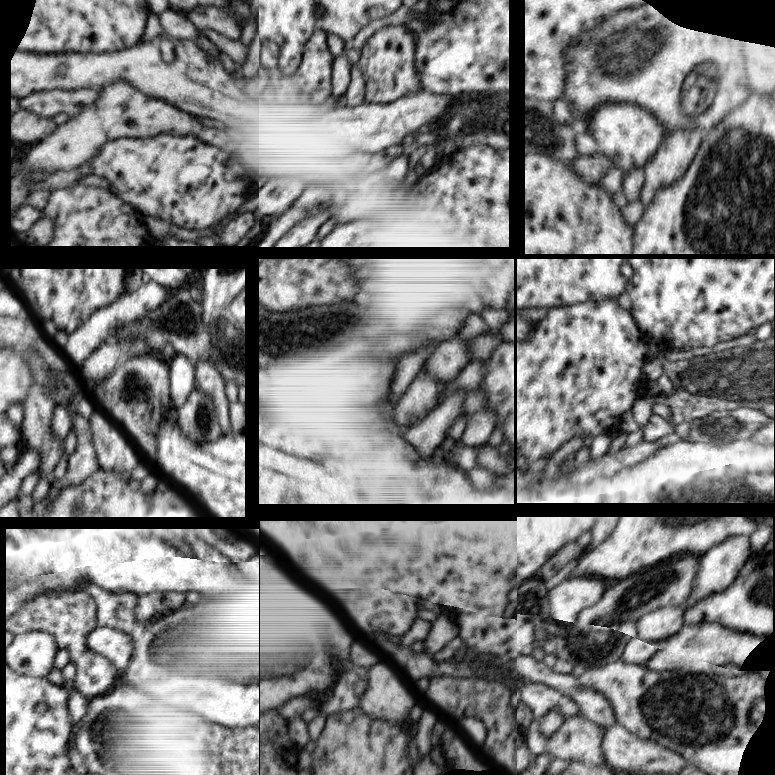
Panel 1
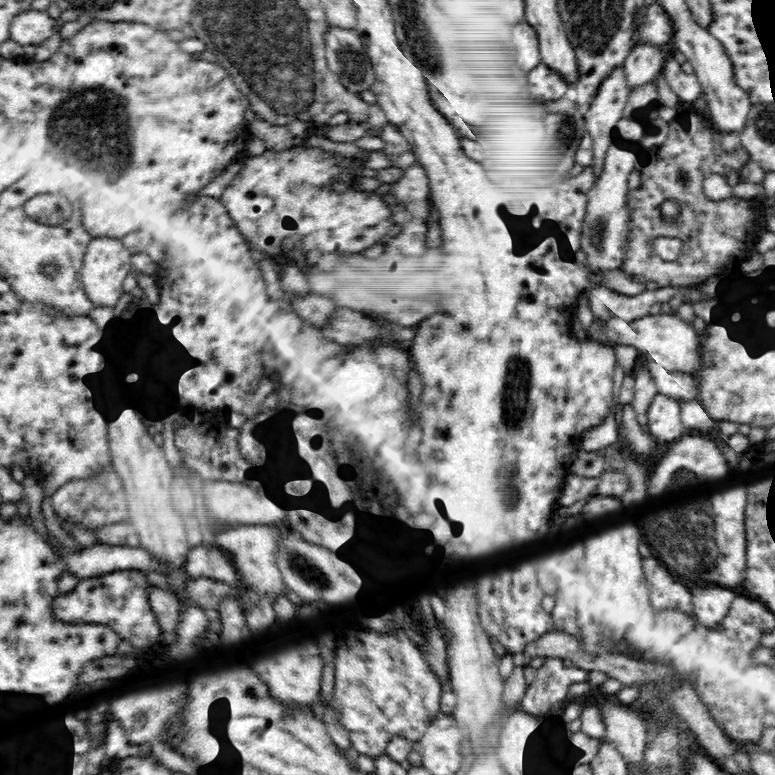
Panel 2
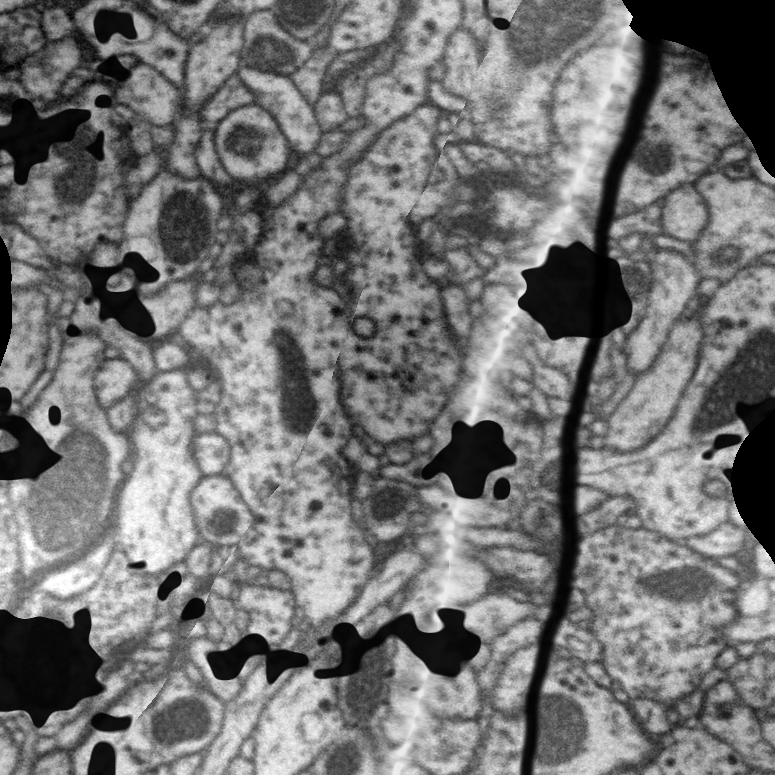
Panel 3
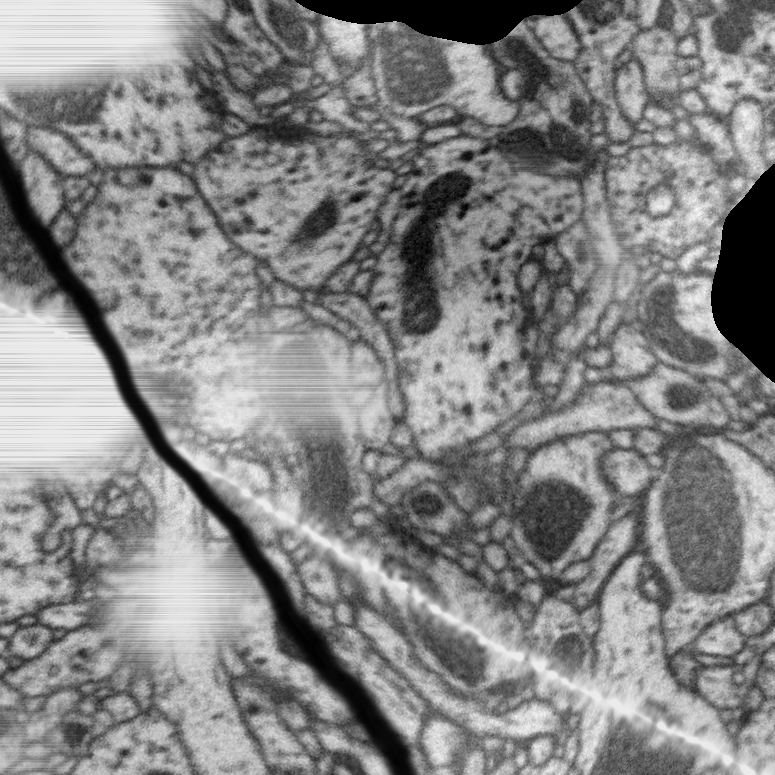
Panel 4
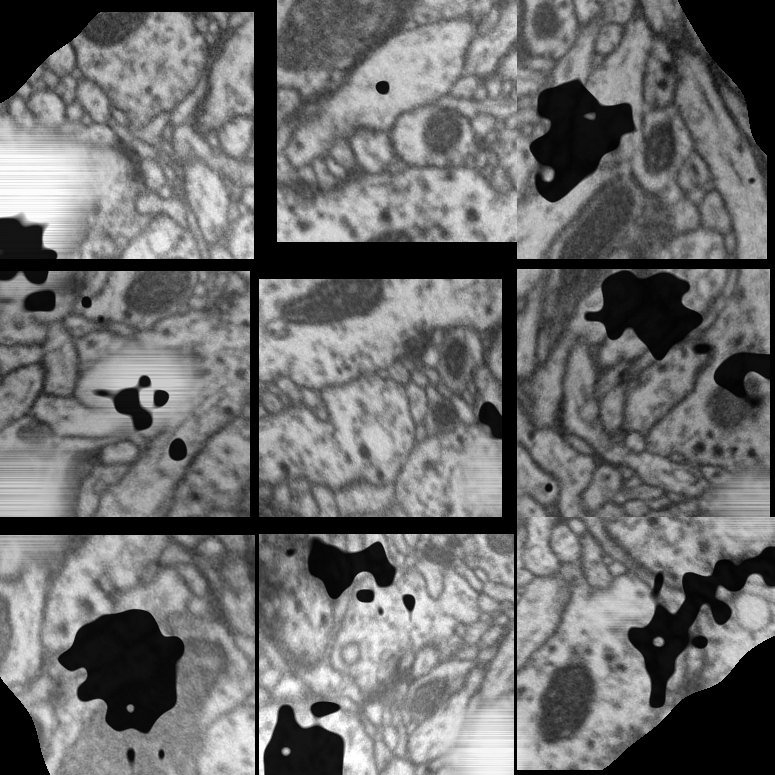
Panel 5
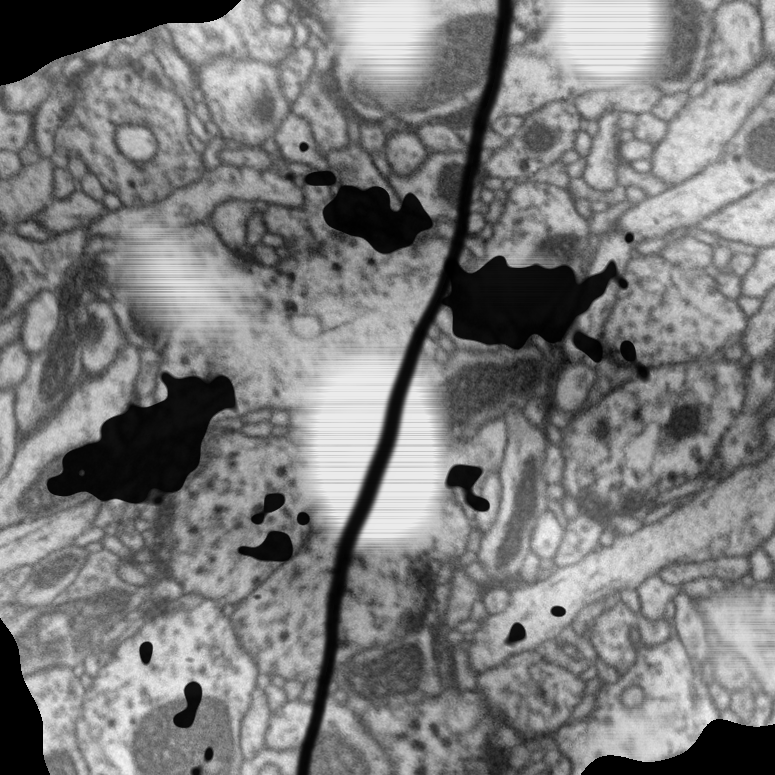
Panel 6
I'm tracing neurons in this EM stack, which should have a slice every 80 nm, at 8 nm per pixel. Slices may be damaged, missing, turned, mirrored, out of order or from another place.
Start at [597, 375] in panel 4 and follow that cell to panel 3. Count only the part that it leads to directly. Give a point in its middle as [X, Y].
[115, 379]

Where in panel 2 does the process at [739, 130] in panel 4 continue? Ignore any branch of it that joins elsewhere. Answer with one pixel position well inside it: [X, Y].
[730, 107]

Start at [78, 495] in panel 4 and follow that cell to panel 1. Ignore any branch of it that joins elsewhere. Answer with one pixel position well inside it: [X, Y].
[387, 59]

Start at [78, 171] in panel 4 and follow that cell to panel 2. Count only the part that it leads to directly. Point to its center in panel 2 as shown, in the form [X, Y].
[102, 219]

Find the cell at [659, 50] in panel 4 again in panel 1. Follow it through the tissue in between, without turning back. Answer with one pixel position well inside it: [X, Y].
[582, 741]

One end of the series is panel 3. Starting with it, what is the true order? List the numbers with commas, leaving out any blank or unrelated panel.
3, 5, 2, 1, 6, 4

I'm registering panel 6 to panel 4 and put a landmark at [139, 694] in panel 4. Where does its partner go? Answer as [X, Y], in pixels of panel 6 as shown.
[758, 545]

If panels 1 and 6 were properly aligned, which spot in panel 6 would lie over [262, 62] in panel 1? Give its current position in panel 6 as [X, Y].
[662, 612]

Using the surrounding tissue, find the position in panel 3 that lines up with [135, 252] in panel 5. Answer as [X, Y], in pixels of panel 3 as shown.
[138, 217]

